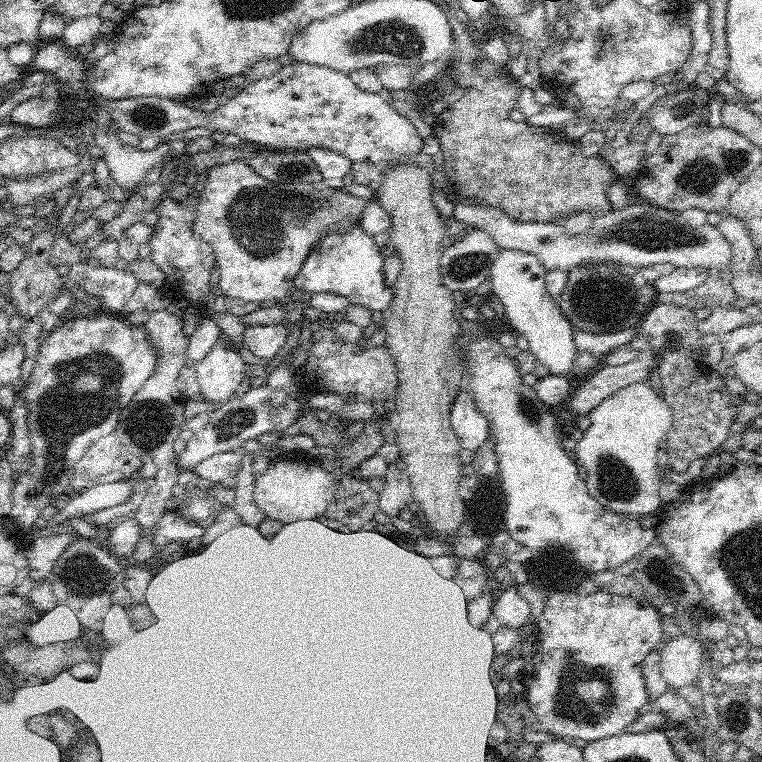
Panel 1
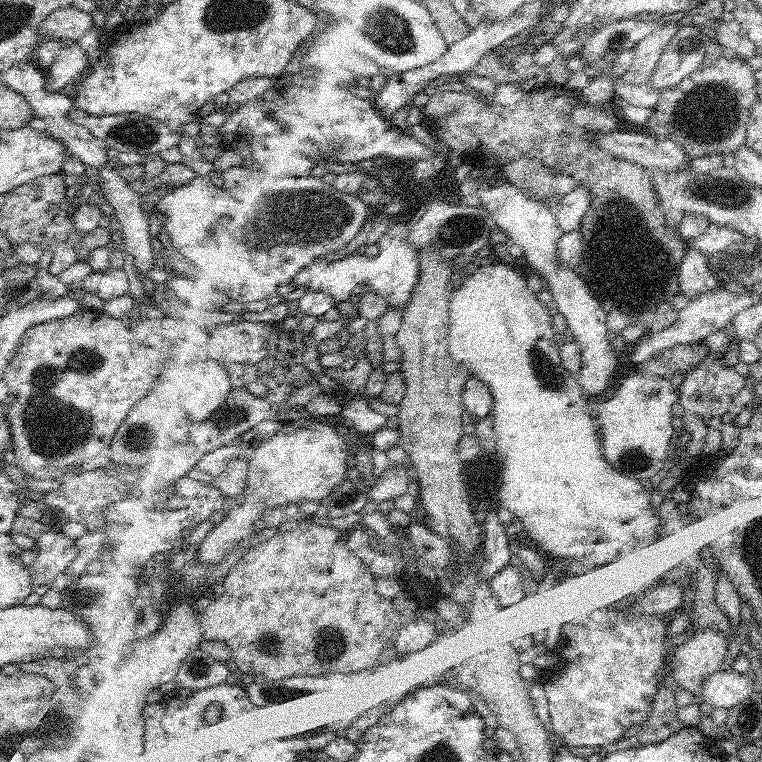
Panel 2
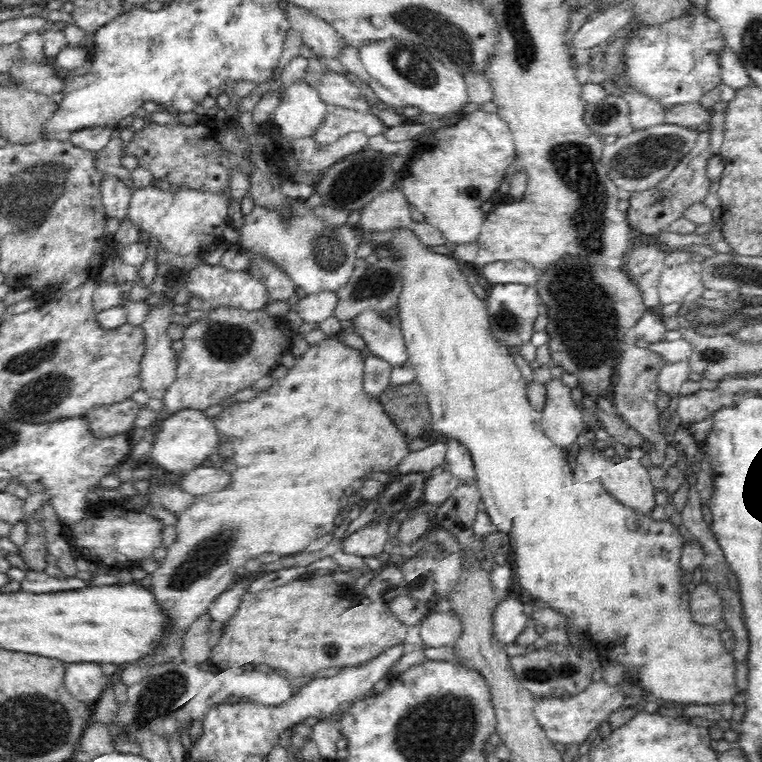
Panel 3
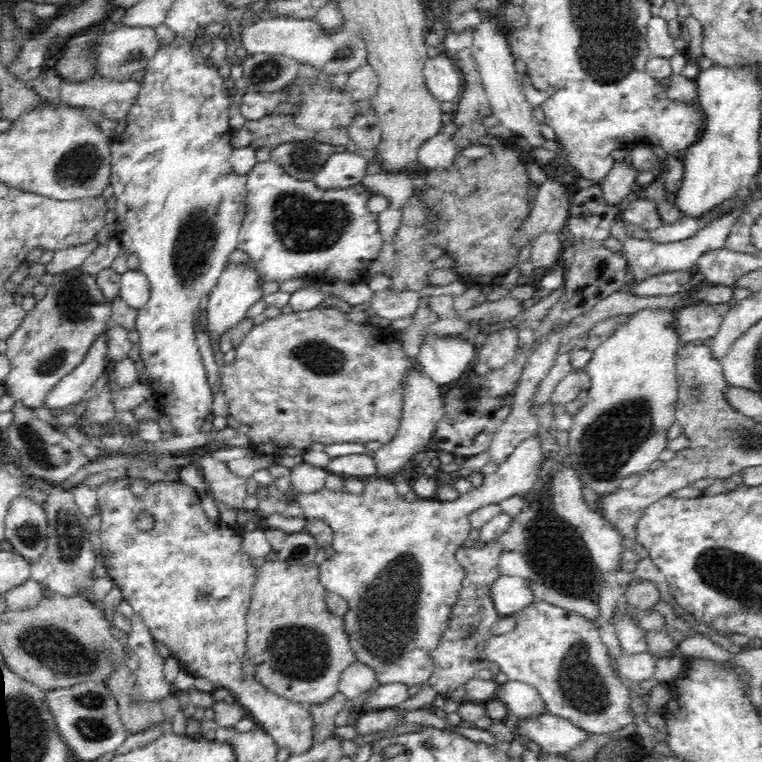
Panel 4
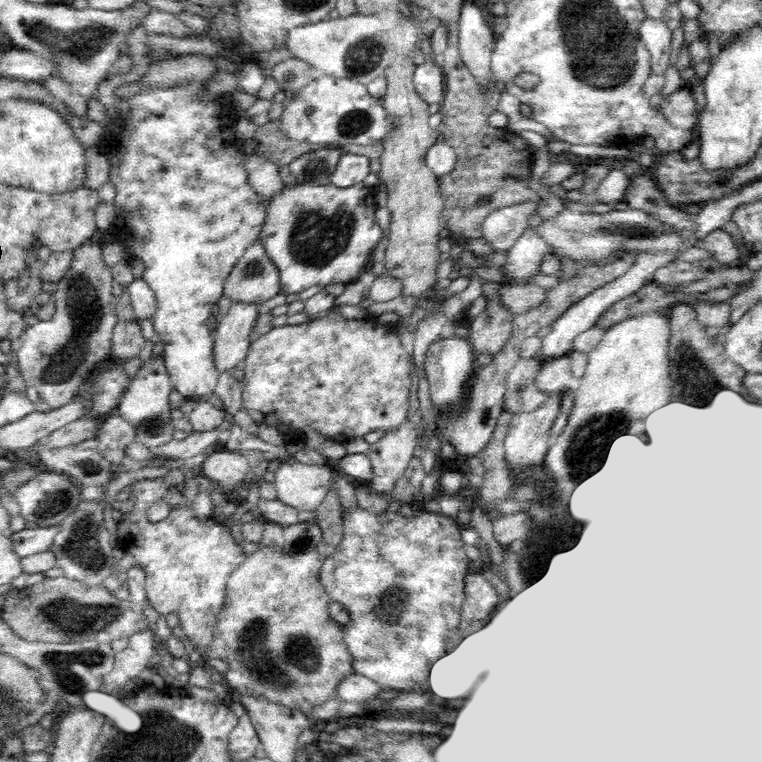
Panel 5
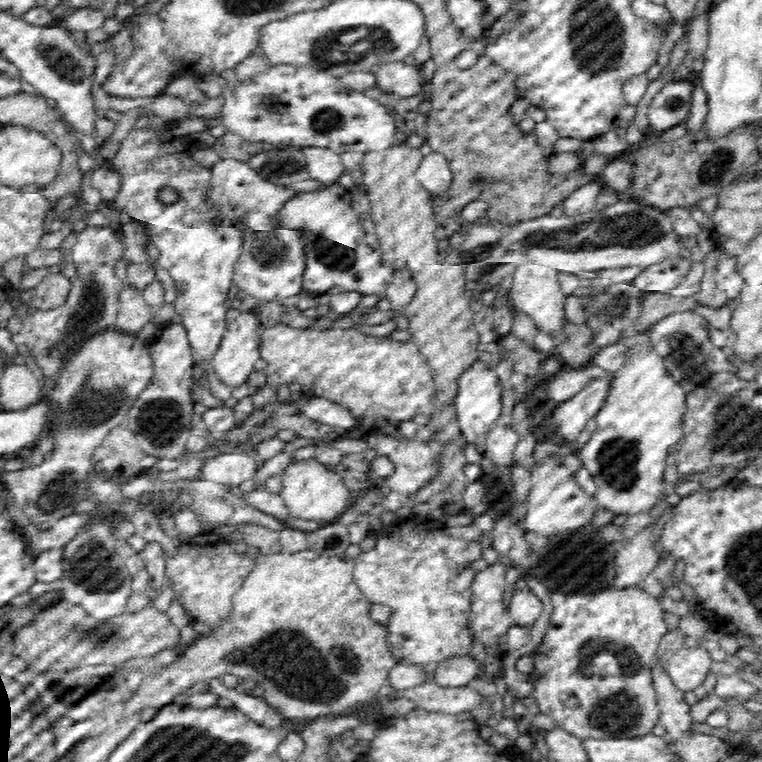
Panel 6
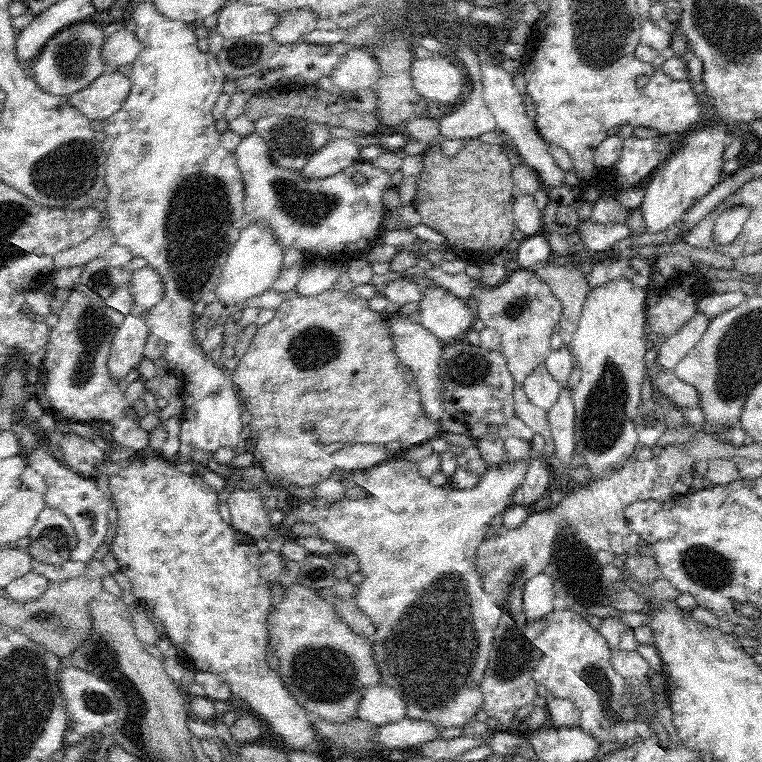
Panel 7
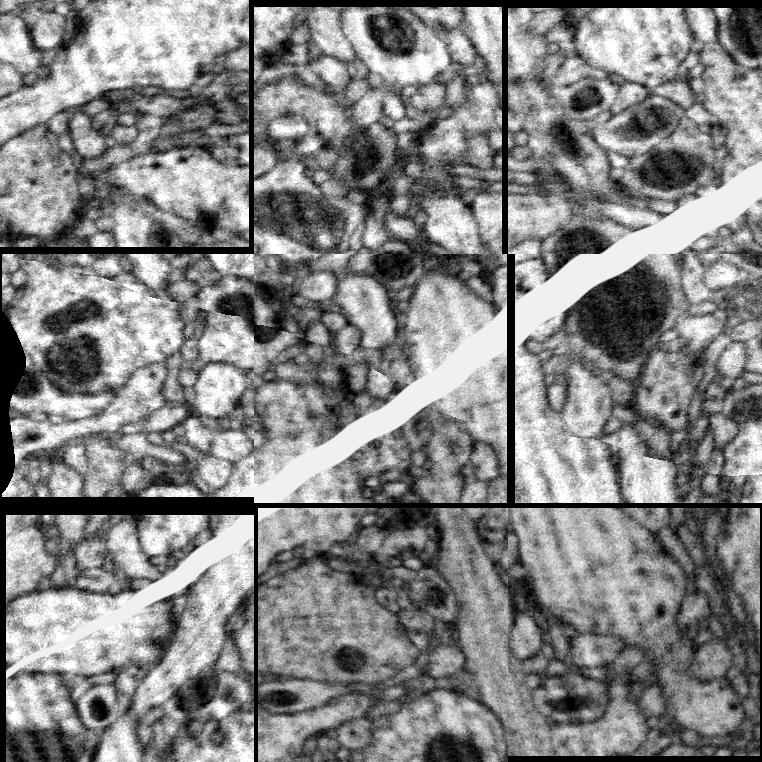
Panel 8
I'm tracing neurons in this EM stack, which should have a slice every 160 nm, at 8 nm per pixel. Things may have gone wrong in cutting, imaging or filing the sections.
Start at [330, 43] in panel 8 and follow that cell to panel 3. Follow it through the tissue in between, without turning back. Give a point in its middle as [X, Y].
[315, 32]

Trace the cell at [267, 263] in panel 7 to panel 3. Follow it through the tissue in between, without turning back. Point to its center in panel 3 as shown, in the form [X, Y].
[188, 437]

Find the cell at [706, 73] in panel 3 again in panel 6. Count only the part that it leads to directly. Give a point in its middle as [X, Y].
[577, 43]

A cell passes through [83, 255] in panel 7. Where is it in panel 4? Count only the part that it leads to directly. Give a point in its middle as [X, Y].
[73, 257]

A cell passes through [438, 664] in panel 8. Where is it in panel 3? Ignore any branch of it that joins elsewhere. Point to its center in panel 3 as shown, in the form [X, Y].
[440, 628]

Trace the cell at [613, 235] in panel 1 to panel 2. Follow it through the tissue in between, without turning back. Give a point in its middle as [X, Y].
[727, 200]

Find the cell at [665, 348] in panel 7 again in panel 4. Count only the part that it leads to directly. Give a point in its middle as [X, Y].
[739, 319]

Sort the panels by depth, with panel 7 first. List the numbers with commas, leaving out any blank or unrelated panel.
7, 4, 5, 6, 1, 2, 8, 3

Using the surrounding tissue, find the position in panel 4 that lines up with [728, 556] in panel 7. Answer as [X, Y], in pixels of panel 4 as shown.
[743, 560]

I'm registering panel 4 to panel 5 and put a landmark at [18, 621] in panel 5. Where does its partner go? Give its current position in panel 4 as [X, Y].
[23, 659]

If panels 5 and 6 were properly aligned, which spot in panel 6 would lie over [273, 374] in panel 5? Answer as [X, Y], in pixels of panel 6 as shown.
[291, 371]

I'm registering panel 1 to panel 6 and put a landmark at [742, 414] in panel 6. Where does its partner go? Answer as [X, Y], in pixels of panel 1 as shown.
[730, 413]

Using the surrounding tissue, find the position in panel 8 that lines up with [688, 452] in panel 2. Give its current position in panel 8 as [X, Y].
[697, 491]

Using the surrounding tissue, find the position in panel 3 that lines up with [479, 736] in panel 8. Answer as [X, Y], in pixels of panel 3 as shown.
[461, 710]

